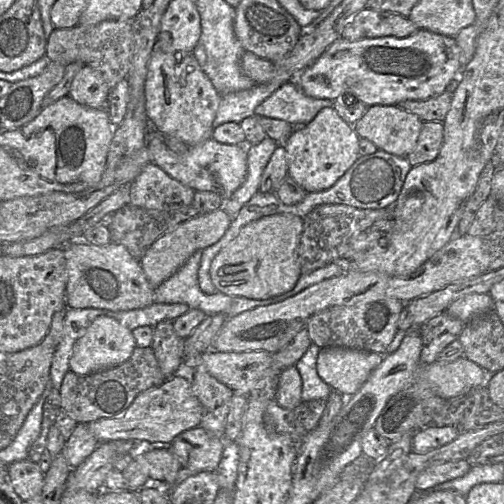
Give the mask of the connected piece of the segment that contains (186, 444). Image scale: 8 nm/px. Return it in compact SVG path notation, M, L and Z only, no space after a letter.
M196 427L184 431L170 444L170 451L178 458L182 470L179 483L199 472L216 472L225 447L224 438Z

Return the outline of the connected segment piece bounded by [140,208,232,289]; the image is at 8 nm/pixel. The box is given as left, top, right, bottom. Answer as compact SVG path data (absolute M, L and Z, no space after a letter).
M223 210L199 214L186 220L157 239L147 250L140 263L153 288L158 288L171 277L196 251L217 243L230 227L232 219Z

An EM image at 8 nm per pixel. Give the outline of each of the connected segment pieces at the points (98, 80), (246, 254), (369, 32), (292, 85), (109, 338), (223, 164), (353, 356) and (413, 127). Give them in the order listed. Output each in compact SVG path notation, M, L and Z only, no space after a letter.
M85 65L73 78L68 96L84 106L106 109L110 92L101 72Z
M275 214L244 226L215 257L211 279L223 294L266 300L291 291L302 275L299 245L303 218L293 214Z
M365 7L345 25L341 38L348 41L384 36L405 38L417 30L419 30L418 27L408 17Z
M289 81L258 105L255 115L284 120L300 127L311 122L321 109L333 107L333 102L309 97L296 81Z
M107 316L97 317L86 333L74 344L70 370L79 375L90 375L126 362L136 348L133 331Z
M150 128L146 135L146 146L152 162L172 178L196 191L211 191L228 199L242 185L247 174L247 144L231 145L217 142L212 137L190 146L185 154L173 152L165 143L162 133Z
M322 348L318 355L319 376L332 390L350 397L382 363L384 354L349 348Z
M373 105L354 125L354 130L360 138L374 143L379 150L407 157L415 148L423 121L415 114L402 109L398 105Z

